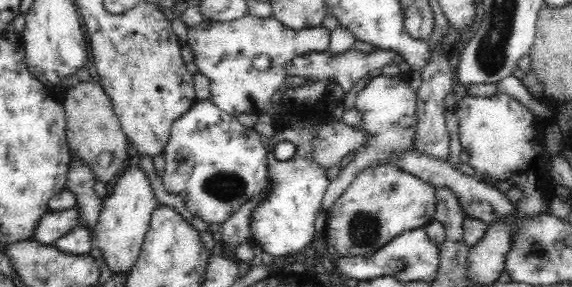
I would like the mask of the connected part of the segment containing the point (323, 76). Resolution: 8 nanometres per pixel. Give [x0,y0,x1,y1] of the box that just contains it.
[284,48,406,96]

